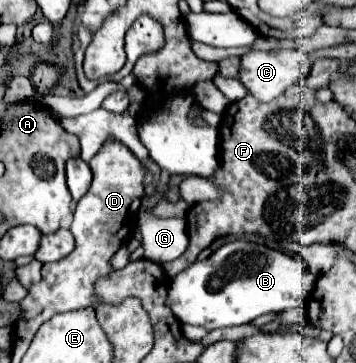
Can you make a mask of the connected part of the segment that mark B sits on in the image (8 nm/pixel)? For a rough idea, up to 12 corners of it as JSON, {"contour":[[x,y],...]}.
{"contour":[[237,240],[171,278],[167,306],[205,330],[303,306],[317,276]]}

